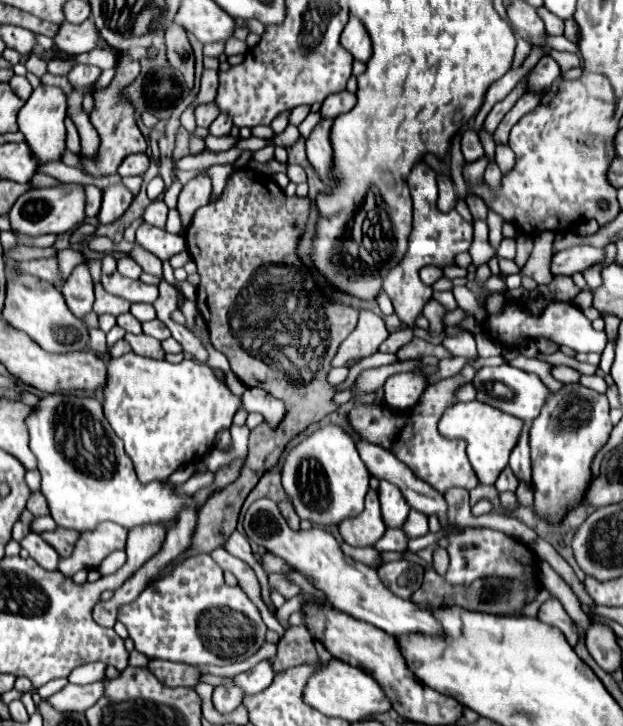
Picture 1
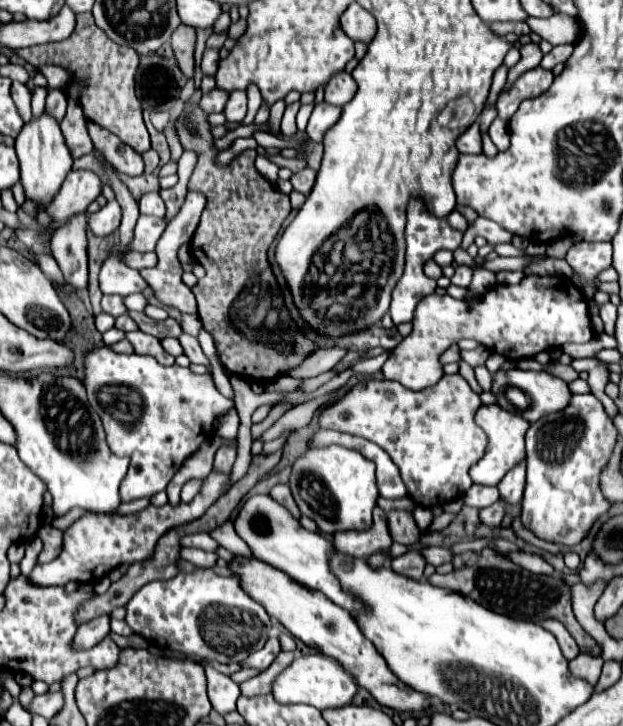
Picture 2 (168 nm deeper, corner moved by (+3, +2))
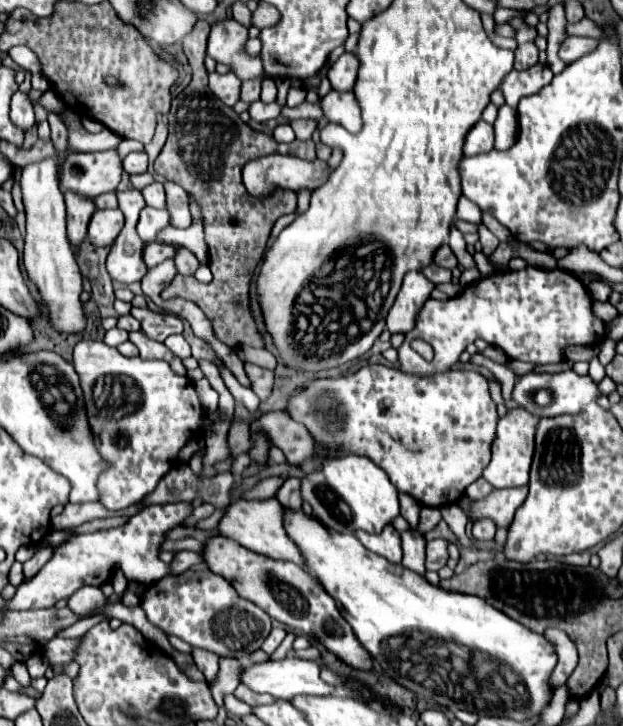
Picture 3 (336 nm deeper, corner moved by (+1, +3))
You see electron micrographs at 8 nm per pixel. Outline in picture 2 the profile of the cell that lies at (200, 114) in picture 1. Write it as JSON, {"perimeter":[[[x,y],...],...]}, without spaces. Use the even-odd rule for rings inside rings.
{"perimeter":[[[211,89],[209,93],[205,93],[199,101],[199,105],[203,107],[205,113],[221,113],[225,109],[225,101],[229,99],[229,93],[225,93],[223,89]]]}

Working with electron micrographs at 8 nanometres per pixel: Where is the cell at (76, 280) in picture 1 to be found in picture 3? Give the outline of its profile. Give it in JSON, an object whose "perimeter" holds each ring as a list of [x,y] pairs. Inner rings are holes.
{"perimeter":[[[67,192],[65,206],[67,206],[67,238],[71,246],[77,248],[87,238],[87,228],[95,212],[95,204],[93,200],[83,200],[83,196]]]}

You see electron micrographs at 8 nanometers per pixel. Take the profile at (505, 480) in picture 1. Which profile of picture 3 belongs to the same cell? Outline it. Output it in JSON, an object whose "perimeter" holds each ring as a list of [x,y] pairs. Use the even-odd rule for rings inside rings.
{"perimeter":[[[483,518],[483,520],[477,520],[473,524],[473,536],[477,542],[489,542],[495,538],[495,522],[489,520],[489,518]]]}

